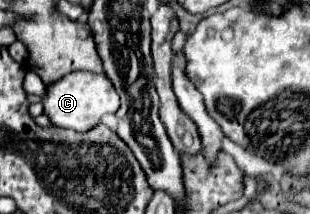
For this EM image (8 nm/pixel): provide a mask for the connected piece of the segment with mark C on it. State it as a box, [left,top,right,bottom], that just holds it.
[43,72,119,132]

